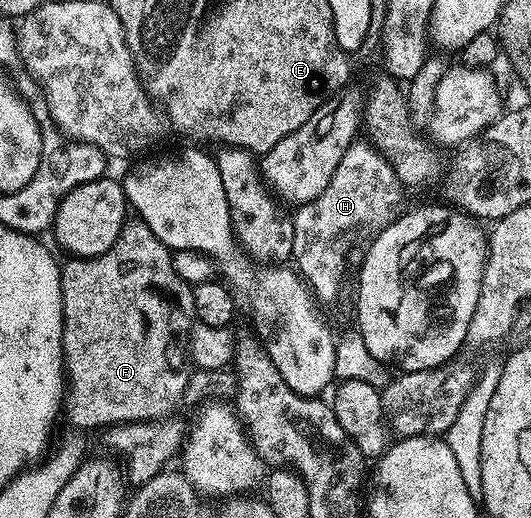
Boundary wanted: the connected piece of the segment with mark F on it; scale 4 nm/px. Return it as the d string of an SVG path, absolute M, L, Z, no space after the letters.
M131 219L126 222L123 233L117 239L109 251L105 251L96 257L86 259L67 259L63 261L59 278L59 301L63 305L63 336L61 338L61 352L65 366L65 417L70 424L86 431L93 431L98 425L102 427L114 427L125 425L129 421L156 421L167 419L178 405L181 405L185 395L186 384L193 372L189 364L189 346L191 343L191 330L195 328L195 308L193 307L193 288L186 281L182 281L173 267L171 258L172 250L168 249L144 221Z

